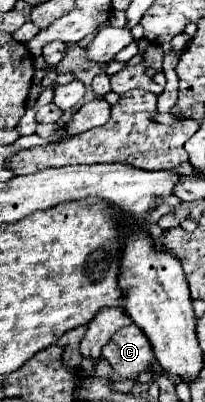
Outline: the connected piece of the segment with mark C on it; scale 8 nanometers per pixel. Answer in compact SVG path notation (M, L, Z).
M134 323L120 329L108 341L108 345L102 349L102 357L110 363L116 377L132 381L136 381L136 377L148 371L148 367L154 363L152 345Z

